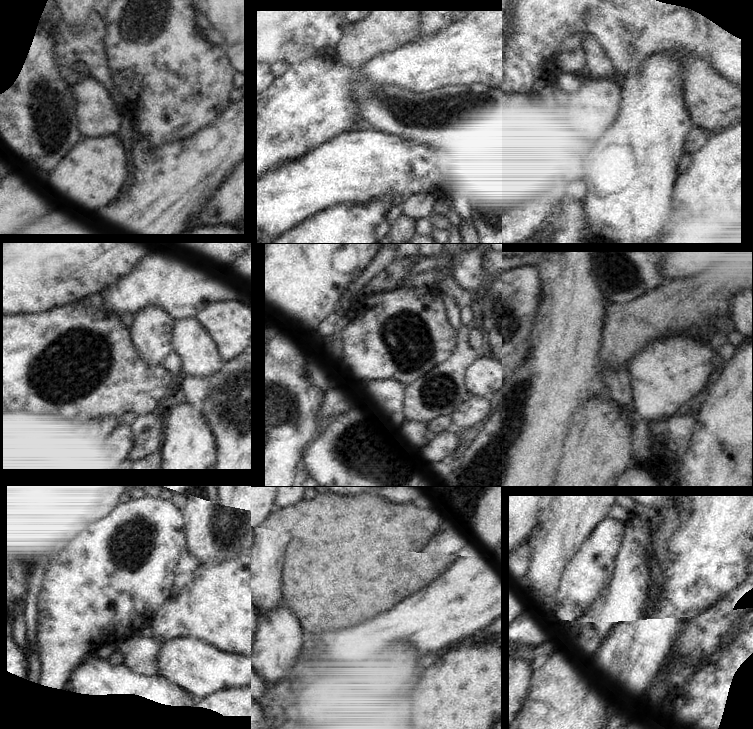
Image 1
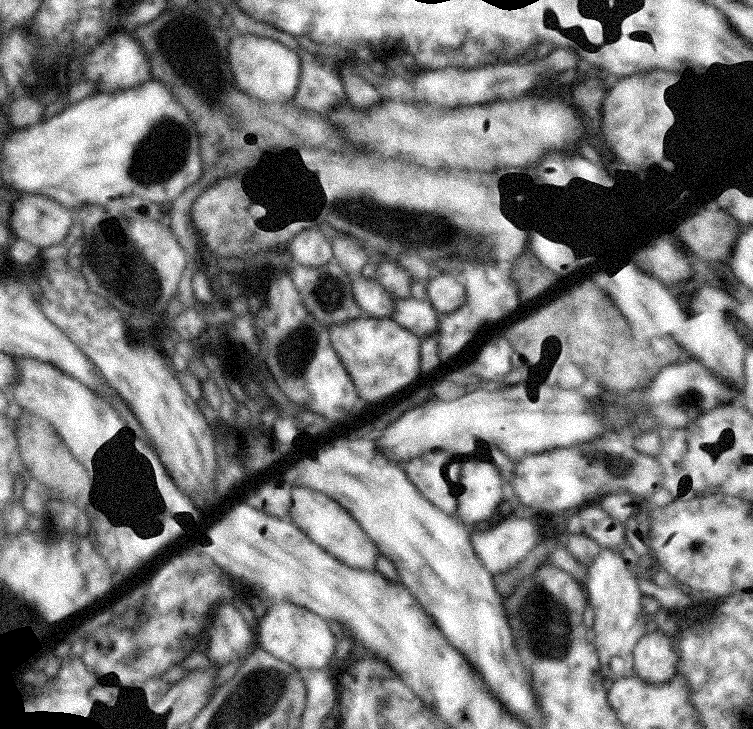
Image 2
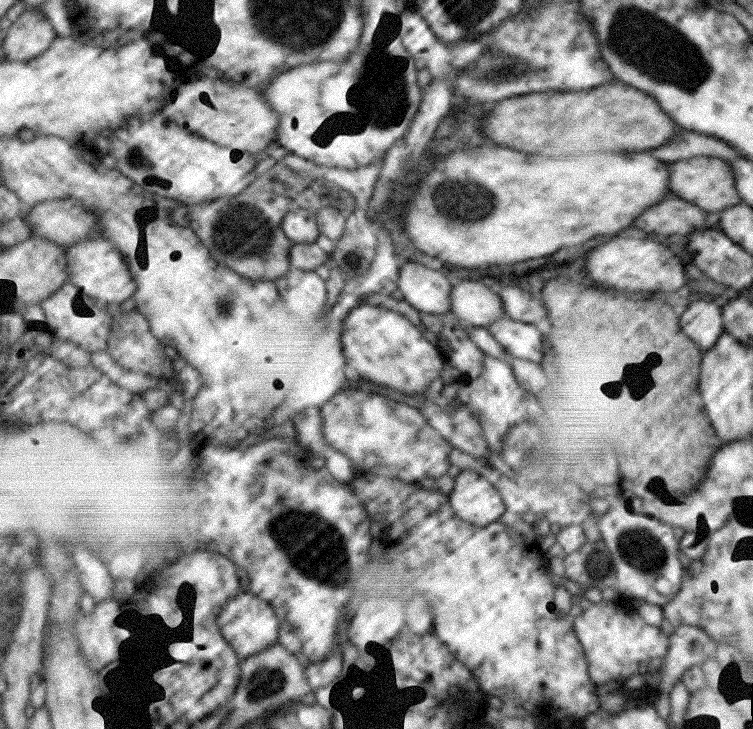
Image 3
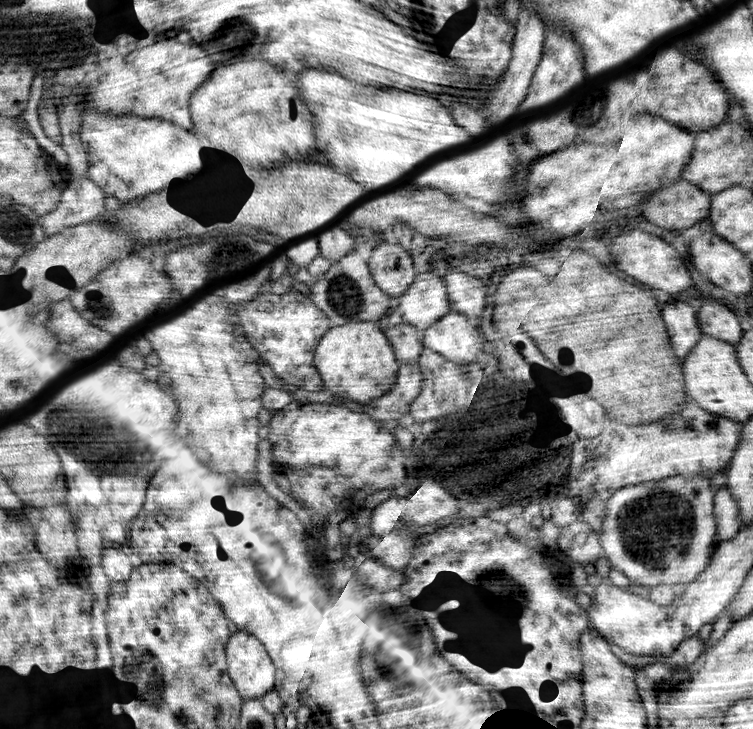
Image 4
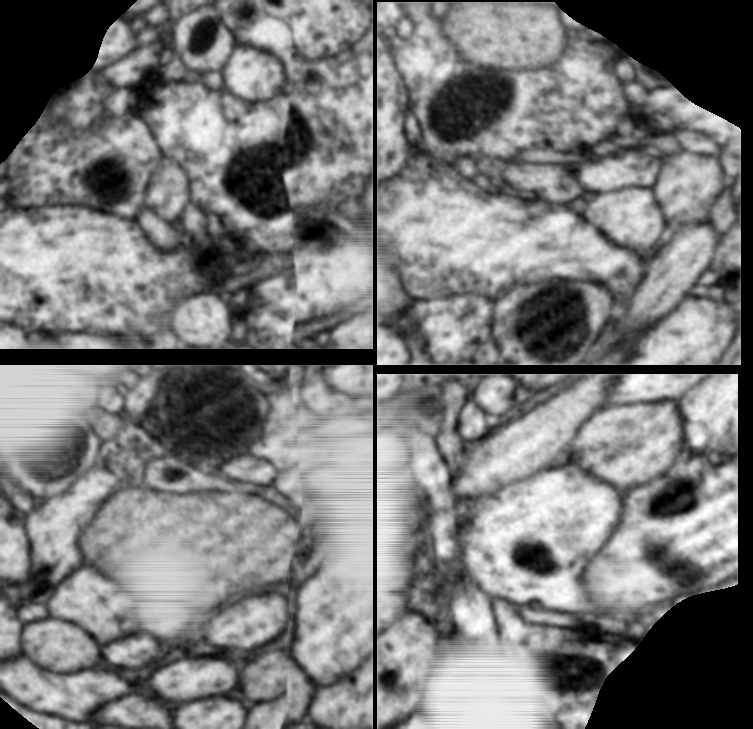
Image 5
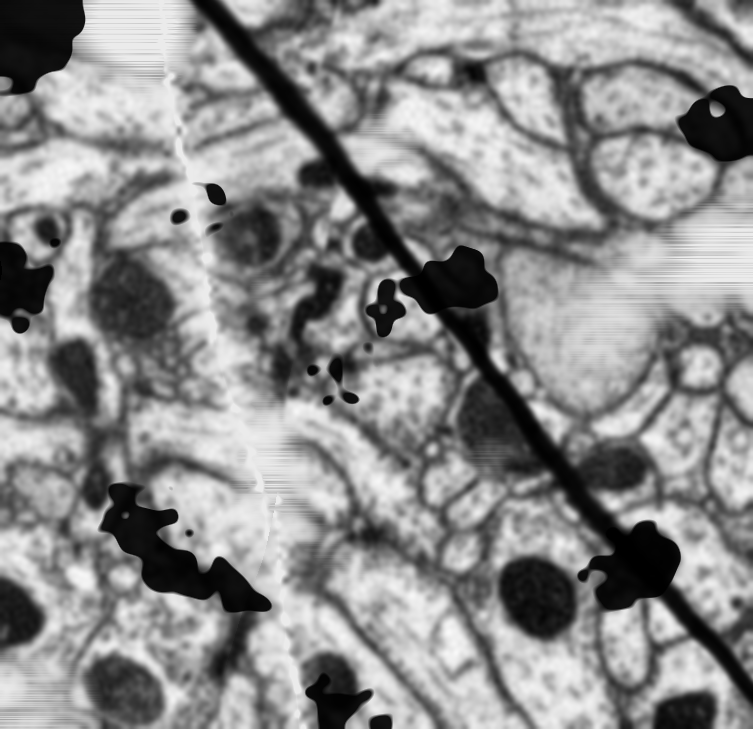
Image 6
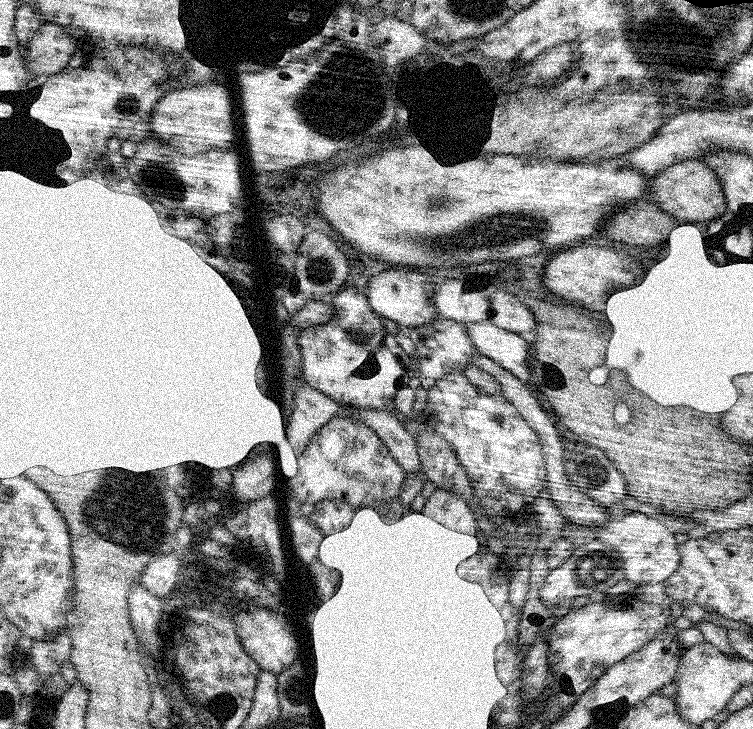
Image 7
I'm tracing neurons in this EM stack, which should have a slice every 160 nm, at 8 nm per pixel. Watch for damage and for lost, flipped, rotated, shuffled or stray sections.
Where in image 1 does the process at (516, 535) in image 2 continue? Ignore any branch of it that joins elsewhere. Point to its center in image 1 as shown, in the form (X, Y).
(151, 331)

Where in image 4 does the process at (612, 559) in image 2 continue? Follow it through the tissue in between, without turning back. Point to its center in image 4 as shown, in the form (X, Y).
(616, 708)

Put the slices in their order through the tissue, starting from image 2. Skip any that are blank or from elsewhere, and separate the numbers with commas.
2, 1, 6, 4, 5, 3, 7

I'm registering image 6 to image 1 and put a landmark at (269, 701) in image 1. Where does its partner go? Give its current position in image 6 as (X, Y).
(734, 358)

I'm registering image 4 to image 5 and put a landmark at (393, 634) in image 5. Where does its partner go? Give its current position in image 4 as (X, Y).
(538, 142)

